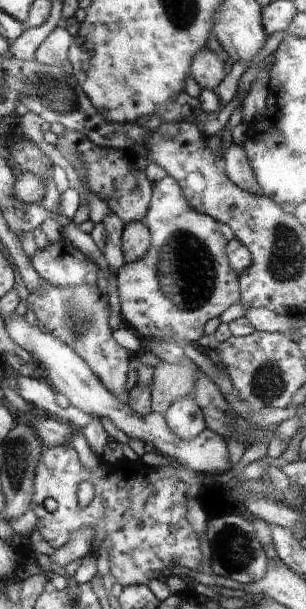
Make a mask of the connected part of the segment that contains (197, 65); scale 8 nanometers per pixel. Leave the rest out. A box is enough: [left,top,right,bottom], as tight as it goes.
[191,48,227,90]

